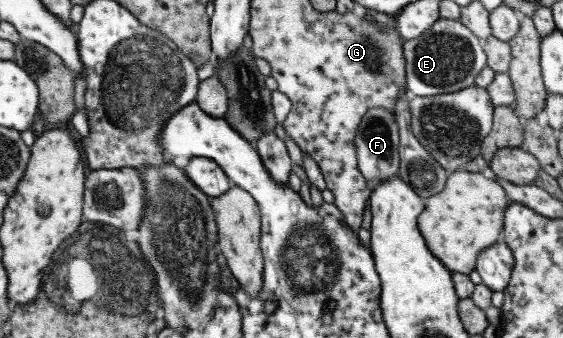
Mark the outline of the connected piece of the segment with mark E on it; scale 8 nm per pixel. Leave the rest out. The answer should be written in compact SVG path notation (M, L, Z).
M439 18L421 35L404 40L402 47L407 94L420 97L451 94L474 86L475 76L486 65L481 41L458 19Z

